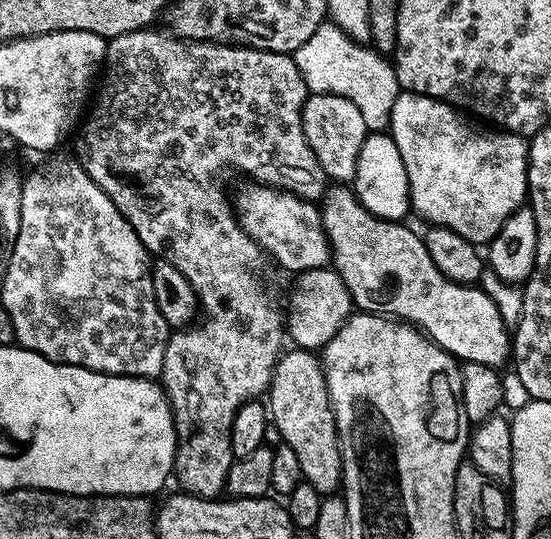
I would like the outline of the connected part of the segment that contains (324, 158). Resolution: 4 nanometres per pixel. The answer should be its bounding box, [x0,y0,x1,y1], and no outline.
[302,93,369,182]

